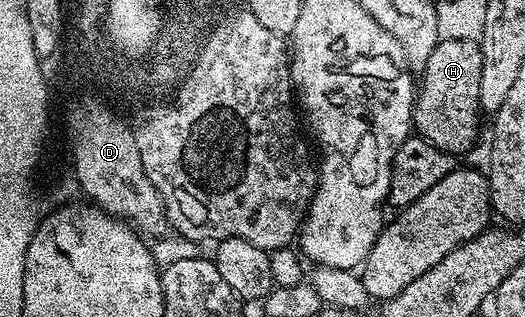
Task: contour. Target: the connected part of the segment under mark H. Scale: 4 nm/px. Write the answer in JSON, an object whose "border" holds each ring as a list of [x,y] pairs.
{"border":[[[444,38],[432,48],[432,56],[428,56],[428,64],[420,72],[412,126],[417,137],[431,142],[445,154],[461,156],[465,150],[473,148],[478,138],[481,63],[482,48],[477,41]]]}

